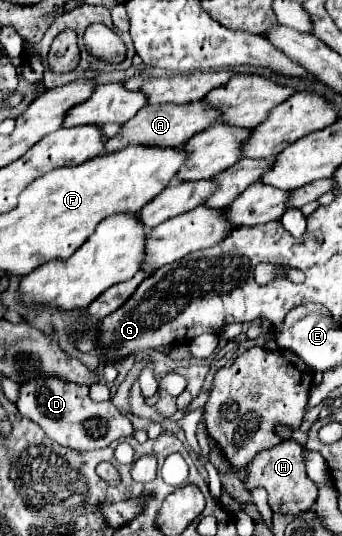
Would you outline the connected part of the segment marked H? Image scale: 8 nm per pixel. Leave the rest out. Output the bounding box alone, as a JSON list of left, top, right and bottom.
[246,439,318,515]

